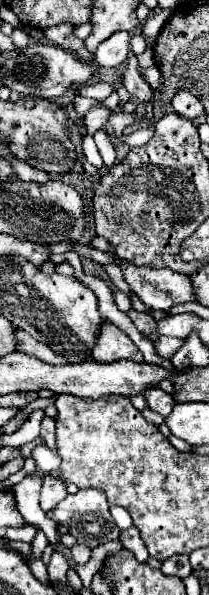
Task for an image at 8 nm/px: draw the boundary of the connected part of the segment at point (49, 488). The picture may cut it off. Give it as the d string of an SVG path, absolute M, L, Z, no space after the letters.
M44 476L42 494L40 494L40 508L52 510L60 500L64 500L64 496L68 496L66 486L60 480L54 480L52 476Z

